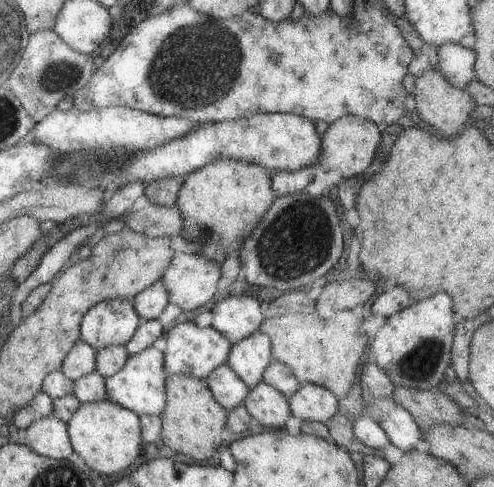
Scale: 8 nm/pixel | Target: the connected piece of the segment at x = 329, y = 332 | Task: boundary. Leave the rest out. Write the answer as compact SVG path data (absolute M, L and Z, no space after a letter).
M353 309L336 312L329 319L320 318L315 313L288 313L262 321L258 331L266 333L270 337L273 360L290 367L302 385L304 383L317 384L327 388L340 398L351 389L356 380L360 356L364 354L366 345L369 344L369 337L361 328L363 320Z

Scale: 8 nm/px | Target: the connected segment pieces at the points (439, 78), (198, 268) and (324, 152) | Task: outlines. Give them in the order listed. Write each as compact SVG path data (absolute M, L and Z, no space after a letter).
M437 68L424 71L415 78L413 95L419 117L430 126L434 126L436 132L442 136L456 136L460 128L464 128L468 116L471 116L476 106L475 100L466 89L456 88L450 84Z
M178 251L172 255L161 281L168 291L169 302L190 312L214 296L221 276L218 261Z
M356 115L341 116L338 120L329 124L326 132L321 136L321 149L317 158L317 165L325 171L334 171L337 169L344 179L358 176L362 174L374 160L380 139L382 139L382 132L372 121Z

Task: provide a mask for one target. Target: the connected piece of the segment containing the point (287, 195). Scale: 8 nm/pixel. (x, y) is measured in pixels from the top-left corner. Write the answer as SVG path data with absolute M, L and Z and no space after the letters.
M309 164L295 171L272 173L271 187L275 194L274 202L253 228L252 236L246 237L237 251L241 264L240 280L246 280L246 282L256 284L256 286L276 288L276 290L285 293L314 282L316 278L324 276L338 262L338 258L344 250L342 248L344 234L340 228L338 212L328 196L316 198L305 191L308 183L312 182L315 172L315 165Z

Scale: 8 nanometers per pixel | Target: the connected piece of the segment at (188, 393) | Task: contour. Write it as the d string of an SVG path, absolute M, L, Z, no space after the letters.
M167 375L165 380L166 404L159 414L162 419L160 440L192 460L210 460L222 444L224 428L232 434L242 434L250 428L252 417L243 404L227 411L214 398L206 379L196 379L190 375Z

